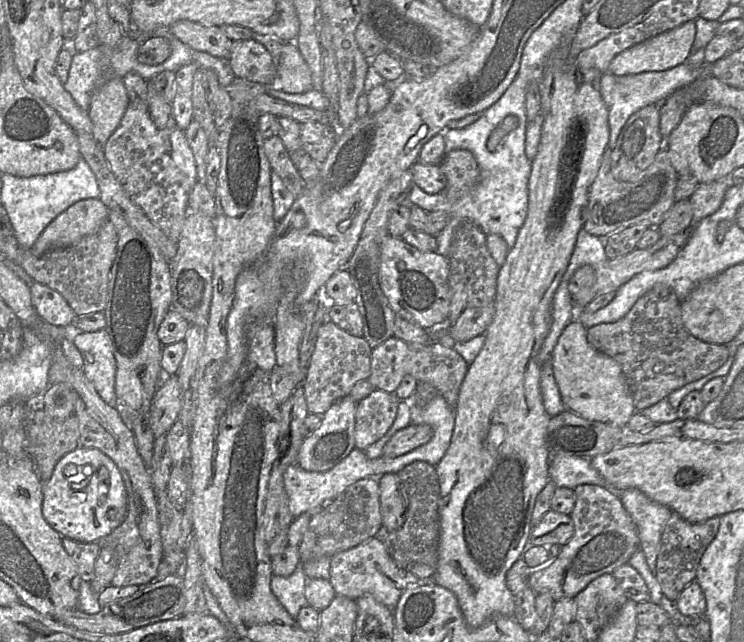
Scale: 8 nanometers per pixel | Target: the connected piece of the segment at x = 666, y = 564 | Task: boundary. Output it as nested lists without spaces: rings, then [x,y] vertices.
[[[672,511],[661,537],[655,571],[661,590],[668,599],[676,601],[684,588],[696,581],[701,557],[718,533],[719,525],[720,517],[712,517],[700,523],[691,523]]]

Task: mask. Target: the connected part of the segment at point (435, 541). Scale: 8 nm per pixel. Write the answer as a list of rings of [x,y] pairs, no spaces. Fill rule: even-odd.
[[[415,461],[397,473],[400,490],[406,505],[403,525],[384,538],[384,545],[392,560],[418,579],[430,578],[436,572],[440,543],[439,497],[440,485],[436,466]]]

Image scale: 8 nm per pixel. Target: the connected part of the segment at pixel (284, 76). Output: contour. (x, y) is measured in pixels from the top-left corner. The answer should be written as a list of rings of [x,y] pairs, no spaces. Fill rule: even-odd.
[[[296,42],[282,43],[277,76],[269,88],[287,93],[304,93],[313,89],[309,67]]]

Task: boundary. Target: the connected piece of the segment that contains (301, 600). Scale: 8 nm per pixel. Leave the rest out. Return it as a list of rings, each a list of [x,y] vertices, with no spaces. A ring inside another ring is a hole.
[[[300,563],[295,571],[287,576],[272,575],[271,590],[281,605],[296,619],[301,608],[308,605],[305,596],[307,577]]]

